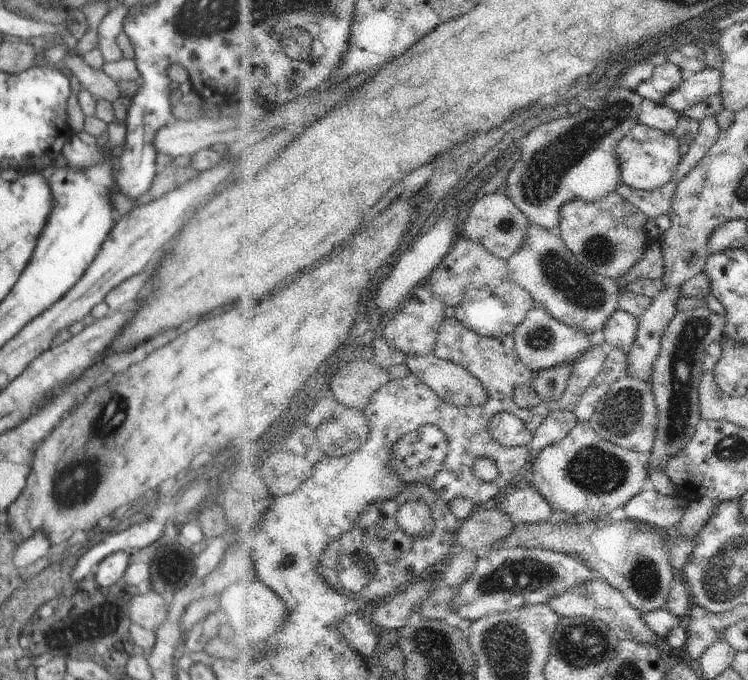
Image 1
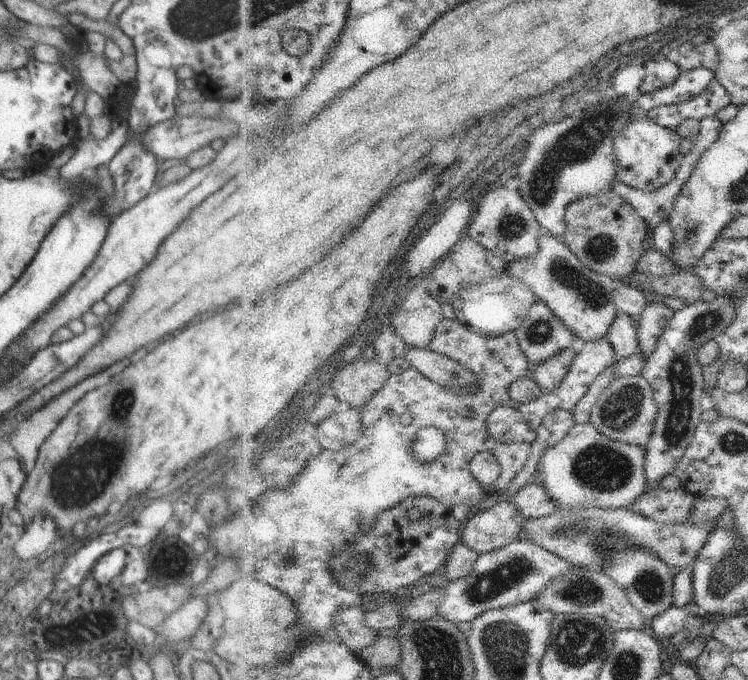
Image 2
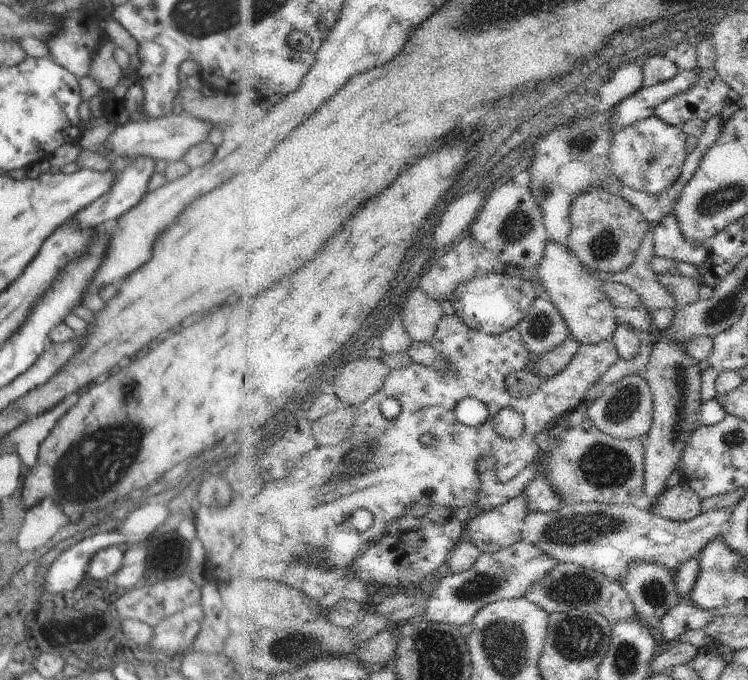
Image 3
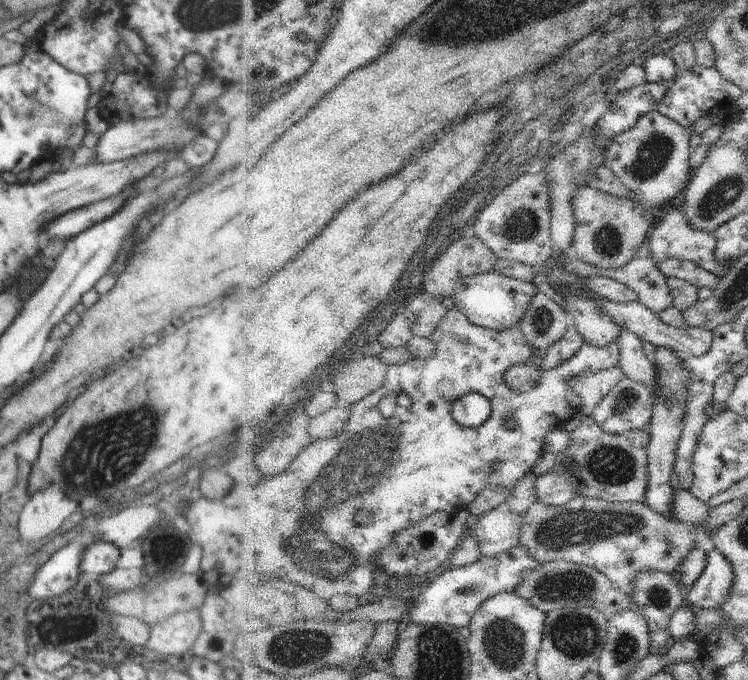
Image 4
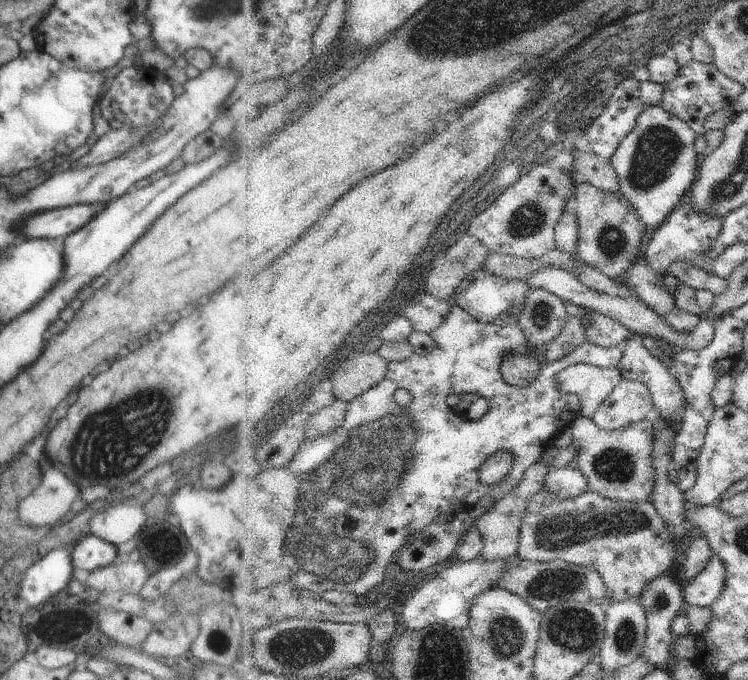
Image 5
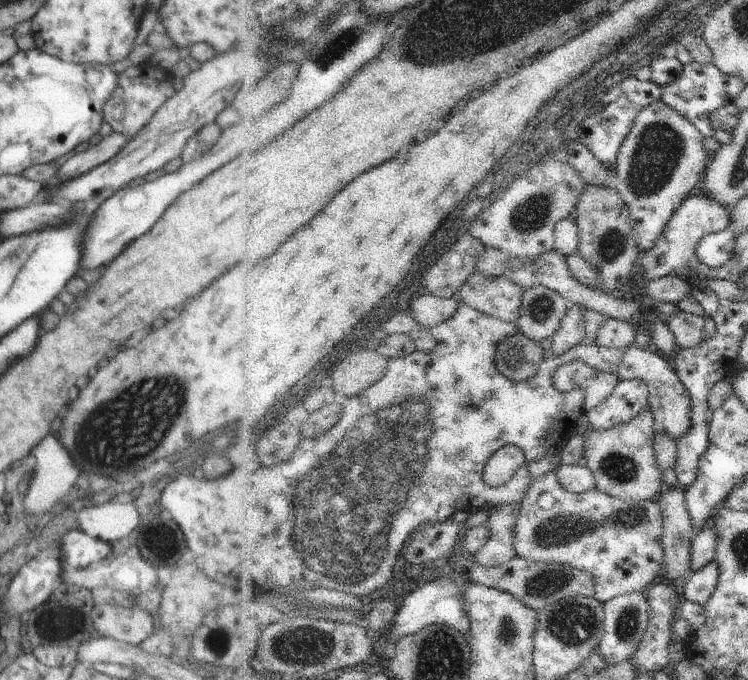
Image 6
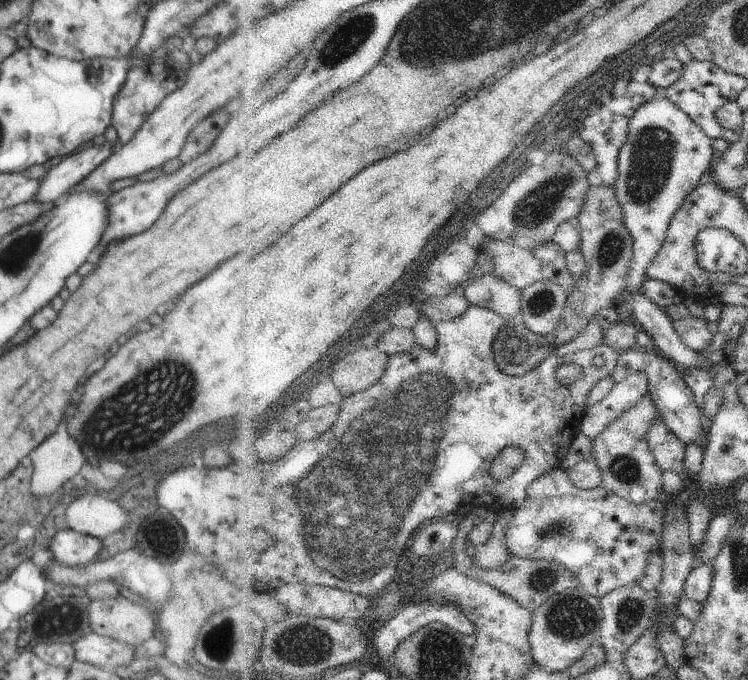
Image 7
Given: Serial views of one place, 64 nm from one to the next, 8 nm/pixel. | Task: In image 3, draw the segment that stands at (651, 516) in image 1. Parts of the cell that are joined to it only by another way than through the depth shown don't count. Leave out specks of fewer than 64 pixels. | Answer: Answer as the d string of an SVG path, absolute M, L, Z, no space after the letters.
M681 483L672 489L668 489L666 494L660 499L656 499L651 508L657 515L663 518L669 518L675 521L689 521L701 511L701 501L699 496L685 483Z

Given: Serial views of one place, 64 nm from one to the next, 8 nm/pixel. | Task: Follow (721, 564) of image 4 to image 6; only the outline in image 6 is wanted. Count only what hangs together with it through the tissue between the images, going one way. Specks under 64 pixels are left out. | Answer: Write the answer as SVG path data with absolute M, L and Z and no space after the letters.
M715 559L690 574L682 584L683 600L705 605L719 586L719 574L719 564Z

